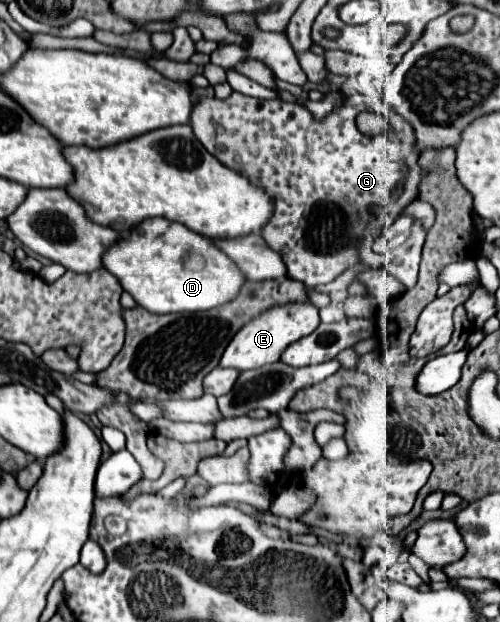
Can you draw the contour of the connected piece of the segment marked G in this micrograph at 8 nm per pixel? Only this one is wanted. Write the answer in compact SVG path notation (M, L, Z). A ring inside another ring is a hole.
M234 91L228 99L200 97L192 113L190 123L194 135L206 147L206 151L212 153L226 167L248 177L252 185L266 187L266 193L274 203L274 213L270 217L270 223L266 223L260 229L262 239L282 257L286 265L286 275L296 281L302 281L306 287L326 285L334 281L340 273L344 273L348 267L360 261L356 247L362 243L362 237L370 233L370 225L374 217L370 215L368 219L368 215L364 215L364 211L360 213L360 209L366 209L366 213L384 209L390 217L398 217L394 213L400 213L418 195L418 183L422 179L422 169L416 163L418 155L414 153L414 149L412 155L404 153L392 141L388 141L386 135L360 133L356 127L356 117L360 111L368 111L368 109L370 109L370 101L364 99L362 95L354 95L348 97L340 109L328 113L324 121L314 121L304 105L294 105L274 99L270 101L256 99ZM408 167L410 173L406 173L406 181L402 183L402 193L394 197L392 191L400 187L400 179L404 175L402 171Z

